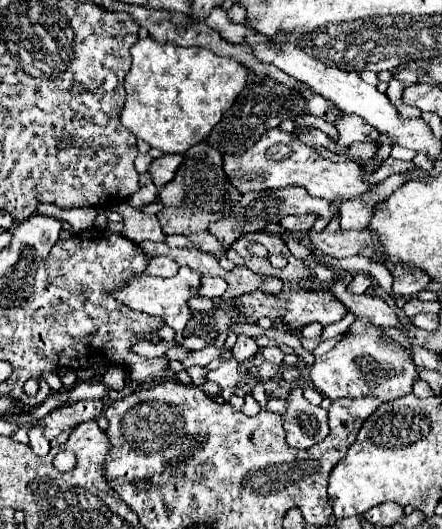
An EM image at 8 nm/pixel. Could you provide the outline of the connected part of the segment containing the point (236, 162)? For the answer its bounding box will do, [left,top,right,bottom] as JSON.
[224,128,370,200]

